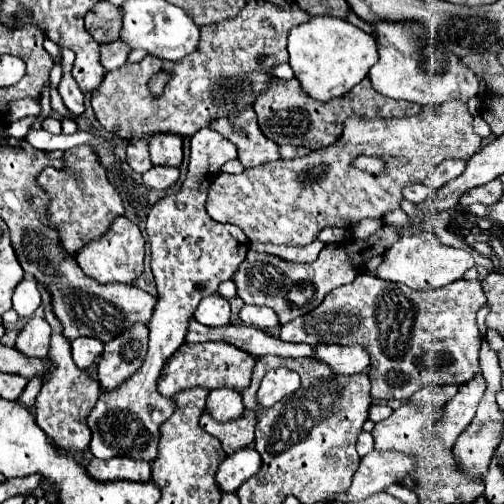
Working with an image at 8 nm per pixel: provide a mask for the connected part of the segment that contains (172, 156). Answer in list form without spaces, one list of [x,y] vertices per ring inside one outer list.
[[[155,133],[149,137],[149,155],[153,165],[179,167],[183,161],[183,137],[169,133]]]

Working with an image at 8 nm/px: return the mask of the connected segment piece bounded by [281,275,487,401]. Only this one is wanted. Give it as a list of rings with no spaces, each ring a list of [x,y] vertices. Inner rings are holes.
[[[359,275],[353,283],[329,291],[313,311],[281,325],[281,339],[309,345],[321,341],[361,345],[371,357],[371,395],[375,399],[405,401],[419,391],[423,383],[461,385],[479,373],[483,335],[475,315],[485,303],[487,299],[479,281],[459,279],[441,289],[415,291],[403,283]]]

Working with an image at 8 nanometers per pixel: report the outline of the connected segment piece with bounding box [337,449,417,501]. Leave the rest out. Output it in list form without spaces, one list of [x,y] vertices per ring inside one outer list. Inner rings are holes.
[[[371,451],[361,457],[361,465],[353,475],[353,483],[347,493],[337,495],[339,501],[361,501],[369,495],[385,491],[389,485],[397,485],[409,471],[417,467],[413,455],[401,451]]]

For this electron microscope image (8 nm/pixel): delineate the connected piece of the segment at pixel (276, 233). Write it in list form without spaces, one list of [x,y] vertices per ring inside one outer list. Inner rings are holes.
[[[449,101],[435,107],[431,113],[423,111],[419,115],[401,119],[367,119],[349,115],[341,131],[341,137],[329,147],[311,151],[309,155],[291,161],[279,159],[273,163],[265,163],[261,167],[245,169],[241,175],[219,173],[217,179],[213,179],[209,186],[206,210],[215,221],[233,223],[241,227],[249,241],[273,245],[307,245],[315,241],[319,231],[325,227],[351,229],[361,219],[383,219],[387,213],[401,209],[401,189],[405,185],[421,183],[429,175],[429,171],[433,171],[433,167],[445,159],[467,161],[479,149],[481,137],[473,131],[473,117],[463,101]],[[361,155],[381,159],[385,163],[383,173],[373,175],[369,171],[357,169],[355,159]]]

